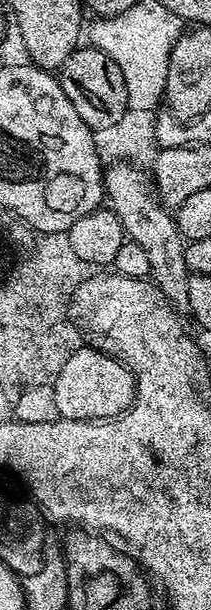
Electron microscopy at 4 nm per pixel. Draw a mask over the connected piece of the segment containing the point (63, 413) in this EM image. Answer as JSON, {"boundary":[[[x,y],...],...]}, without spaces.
{"boundary":[[[82,347],[63,363],[59,375],[51,383],[55,393],[58,418],[67,421],[103,421],[118,417],[133,403],[133,373],[118,358],[108,357],[100,349]]]}

